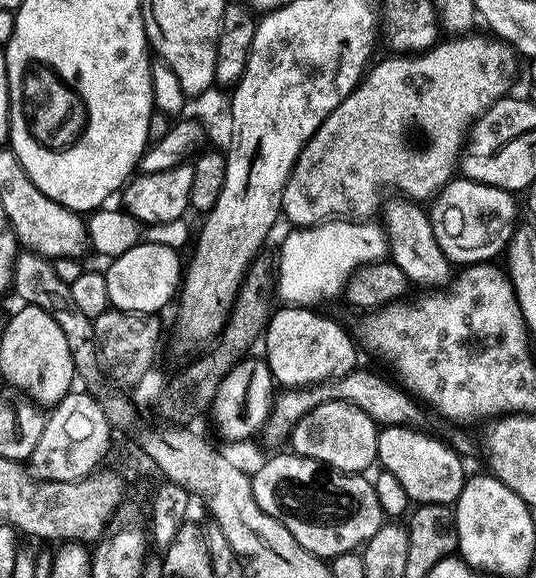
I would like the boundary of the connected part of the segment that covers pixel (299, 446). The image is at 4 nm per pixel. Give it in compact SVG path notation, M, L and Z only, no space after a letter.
M332 400L326 404L315 406L293 428L291 437L292 451L299 456L318 460L327 468L339 472L368 473L369 467L377 464L377 433L379 425L359 406L348 404L342 400Z

